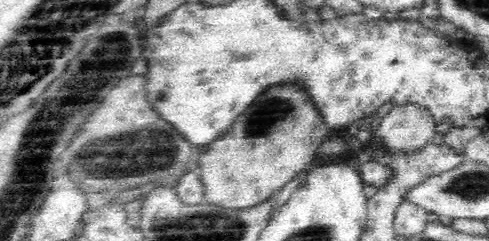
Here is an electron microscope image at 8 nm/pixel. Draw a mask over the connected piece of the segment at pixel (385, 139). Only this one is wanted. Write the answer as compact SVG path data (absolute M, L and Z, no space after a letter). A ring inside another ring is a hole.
M416 103L393 106L380 121L375 131L377 140L398 151L424 146L437 125L432 111Z

